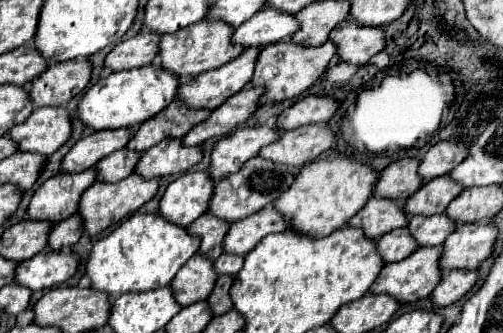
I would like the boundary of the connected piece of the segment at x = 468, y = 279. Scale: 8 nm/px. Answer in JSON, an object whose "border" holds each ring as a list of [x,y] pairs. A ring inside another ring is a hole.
{"border":[[[447,271],[447,275],[443,275],[439,285],[433,289],[431,303],[435,307],[447,307],[455,303],[473,287],[475,277],[475,271]]]}

